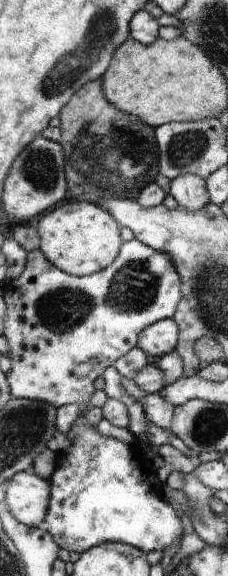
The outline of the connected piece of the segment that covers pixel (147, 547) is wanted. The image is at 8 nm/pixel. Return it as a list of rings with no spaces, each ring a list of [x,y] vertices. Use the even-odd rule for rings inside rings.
[[[83,415],[72,424],[66,435],[72,440],[72,445],[66,453],[58,455],[55,472],[48,478],[52,492],[48,515],[43,522],[43,527],[54,536],[60,548],[81,554],[98,544],[112,542],[125,543],[143,552],[161,552],[171,546],[171,542],[175,542],[181,534],[181,522],[176,510],[159,498],[155,487],[162,483],[162,475],[151,476],[144,472],[141,461],[133,454],[132,445],[102,435]]]

